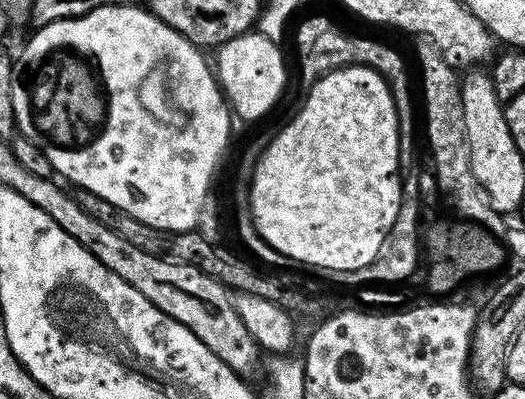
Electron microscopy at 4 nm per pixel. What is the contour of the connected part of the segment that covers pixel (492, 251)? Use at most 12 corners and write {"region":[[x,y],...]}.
{"region":[[463,218],[422,232],[433,297],[504,264],[503,242]]}

